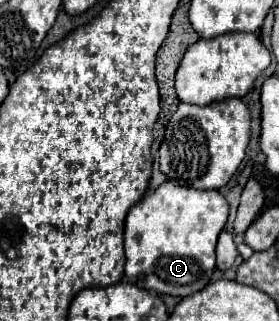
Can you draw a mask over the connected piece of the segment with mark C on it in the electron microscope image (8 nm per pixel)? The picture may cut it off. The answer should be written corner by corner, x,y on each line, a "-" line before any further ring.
172,181
162,183
158,189
146,193
126,215
124,223
124,251
126,265
124,273
132,285
144,287
160,295
186,297
200,291
210,283
216,267
216,241
228,219
228,201
218,191
200,191
174,185

